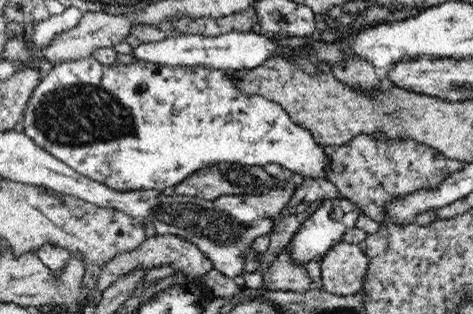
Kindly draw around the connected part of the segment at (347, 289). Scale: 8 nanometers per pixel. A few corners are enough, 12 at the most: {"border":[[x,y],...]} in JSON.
{"border":[[343,241],[319,259],[320,289],[357,294],[369,258]]}

